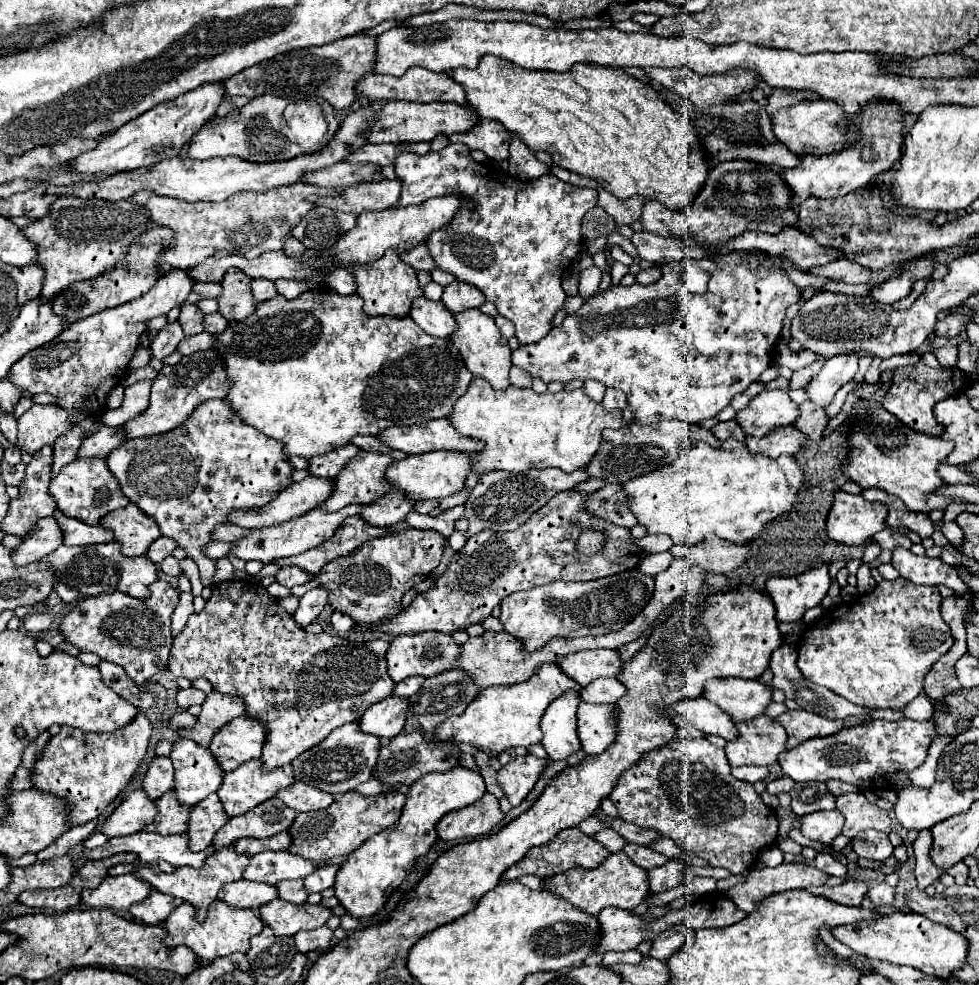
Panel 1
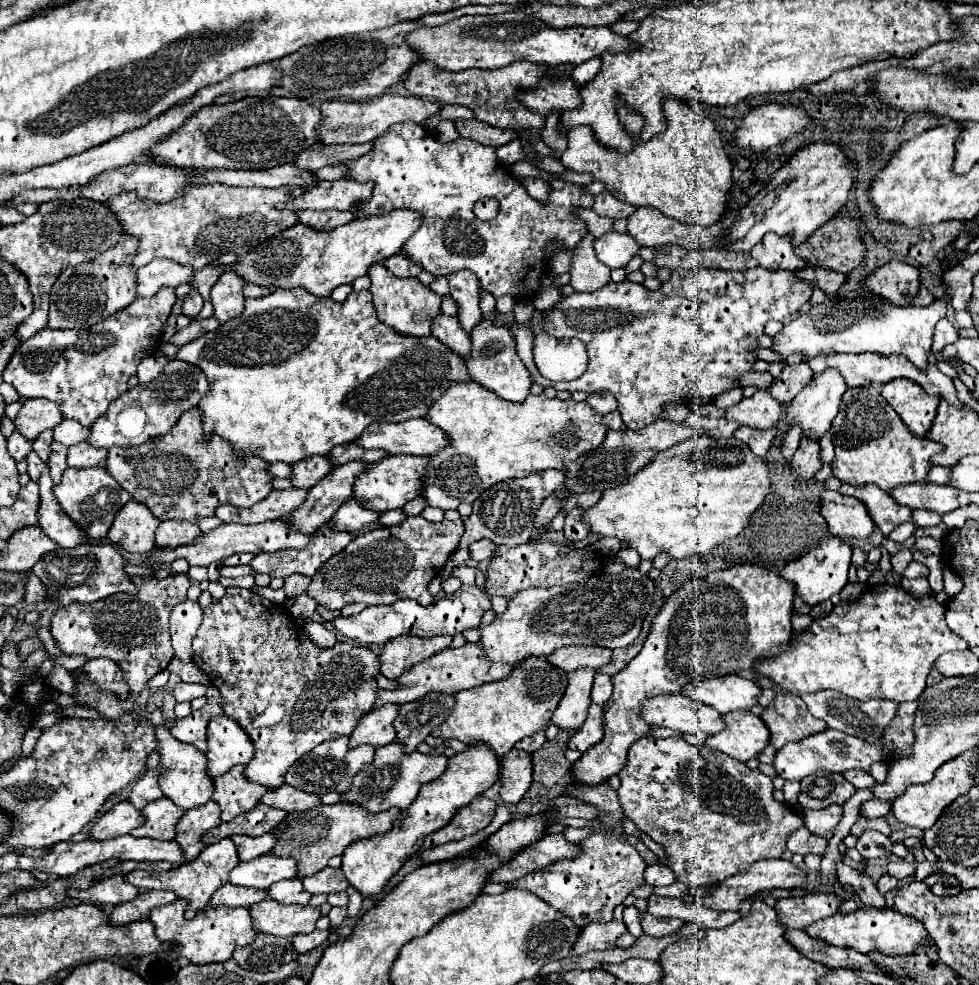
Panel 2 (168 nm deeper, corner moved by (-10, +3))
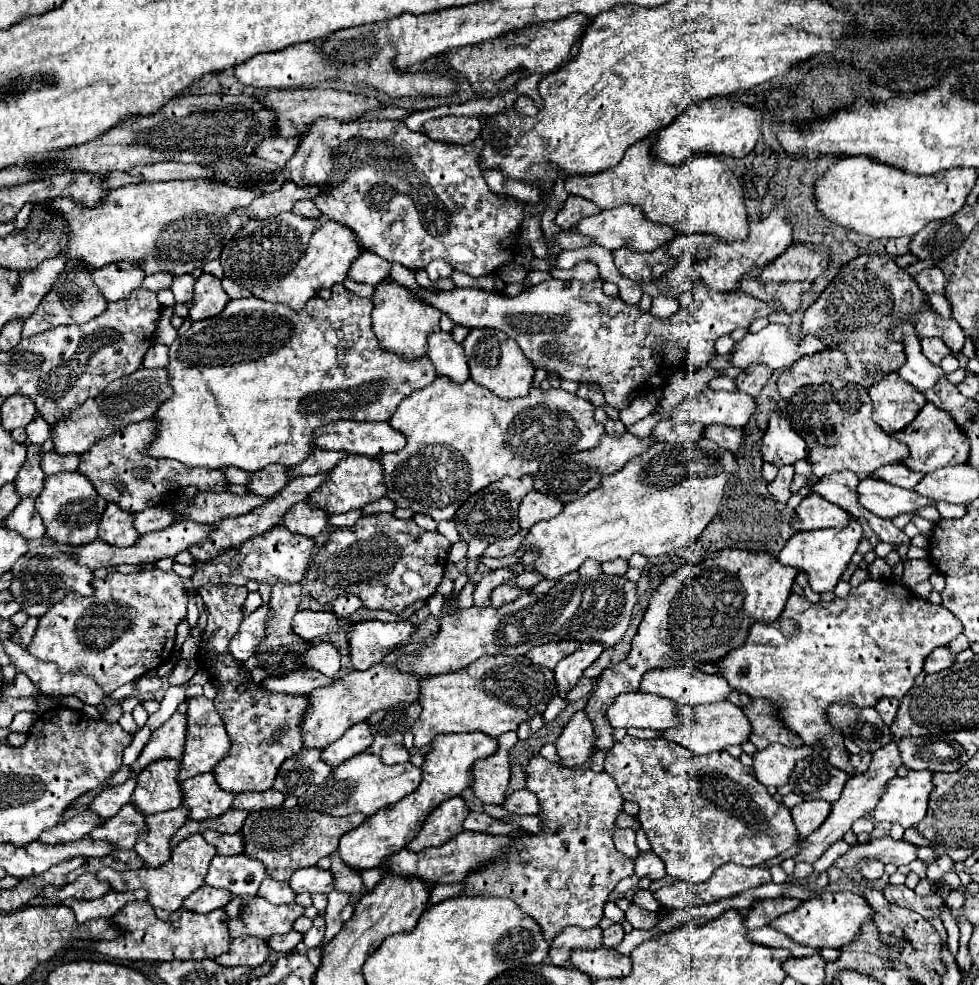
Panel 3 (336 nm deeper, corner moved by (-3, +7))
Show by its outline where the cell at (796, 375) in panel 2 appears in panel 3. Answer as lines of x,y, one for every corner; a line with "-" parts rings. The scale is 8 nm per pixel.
753,364
745,368
745,372
737,378
737,386
739,390
751,396
759,396
759,392
763,390
763,386
769,382
771,376
773,376
773,368
767,368
765,364

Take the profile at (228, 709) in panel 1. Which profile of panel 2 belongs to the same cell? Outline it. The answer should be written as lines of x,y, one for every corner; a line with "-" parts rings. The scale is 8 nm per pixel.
216,686
208,688
206,698
208,698
208,702
200,710
194,710
190,716
186,716
182,720
176,720
170,728
170,734
176,740
180,740
184,744
192,744
200,752
206,750
206,728
208,728
210,718
224,714
222,712
222,696

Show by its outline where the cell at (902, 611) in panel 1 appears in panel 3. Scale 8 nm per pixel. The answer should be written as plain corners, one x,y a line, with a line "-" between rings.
867,580
852,588
845,600
835,598
829,604
823,600
811,604
805,600
805,596
791,594
783,610
783,620
793,622
797,632
785,634
779,620
773,624
753,624
753,628
749,628
747,642
737,648
737,652
721,658
717,666
737,692
745,692
751,698
773,700
773,704
779,708
781,720
785,720
785,726
797,732
805,744
813,744
817,740
823,744
827,742
829,752
825,756
831,756
831,764
847,774
853,774
853,768
849,764
849,756
843,752
843,736
829,728
825,708
833,702
851,702
865,708
875,706
881,698
901,700
913,688
915,678
923,672
923,662
929,652
933,652
937,646
949,644
963,632
961,622
943,606
915,596
899,582
883,580

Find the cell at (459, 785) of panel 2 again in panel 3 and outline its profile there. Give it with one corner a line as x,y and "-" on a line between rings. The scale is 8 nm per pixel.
471,732
471,734
441,734
437,740
433,740
433,748
425,756
423,764
423,782
415,792
399,800
397,804
391,804
389,808
381,808
381,812
375,812
369,816
361,826
347,832
339,842
339,856
341,860
361,872
369,868
377,868
383,862
387,862
389,856
403,850
421,830
427,816
443,802
453,796
459,796
465,788
473,782
473,766
477,760
491,756
497,752
497,740
485,736
483,732

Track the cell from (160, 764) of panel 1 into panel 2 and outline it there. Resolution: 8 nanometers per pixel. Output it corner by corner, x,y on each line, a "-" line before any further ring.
160,766
154,768
154,770
148,770
148,772
146,772
142,778
138,778
138,782
134,784
134,788
132,788
132,792
128,794
126,800
128,800
136,810
140,810
140,808
144,808
146,804
162,798
162,792
160,792
160,786
158,786
158,776
160,776
160,772
162,772

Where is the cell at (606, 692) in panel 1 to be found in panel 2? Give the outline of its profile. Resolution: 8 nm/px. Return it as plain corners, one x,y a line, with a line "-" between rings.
596,674
590,700
592,700
594,704
600,704
600,706
602,706
602,704
608,700
608,696
612,696
612,680
610,680
610,676
606,676
606,674

